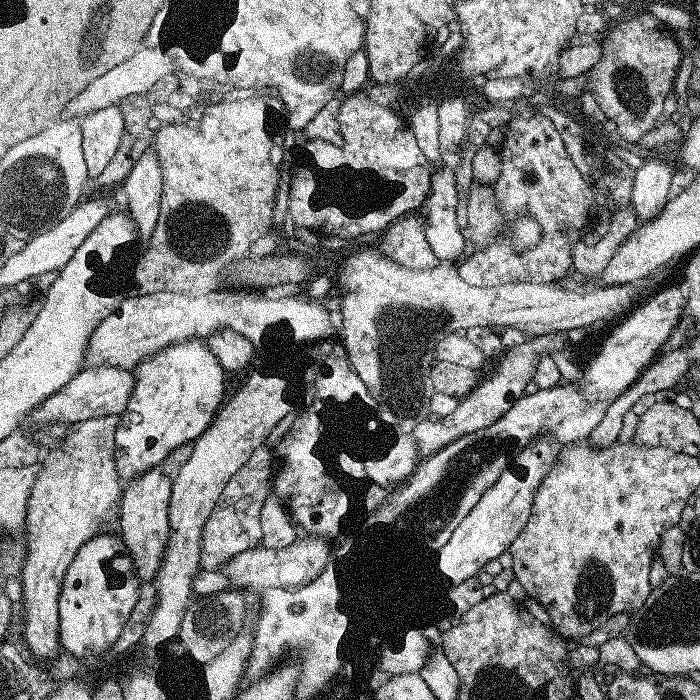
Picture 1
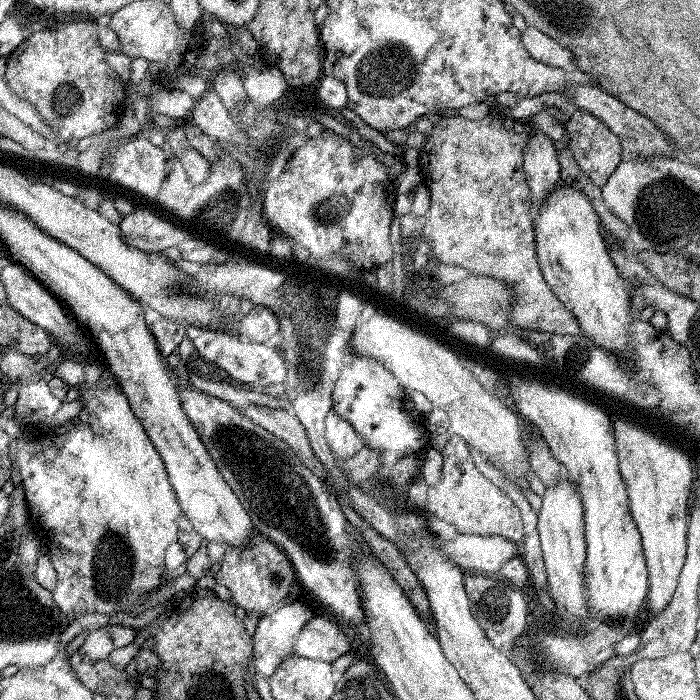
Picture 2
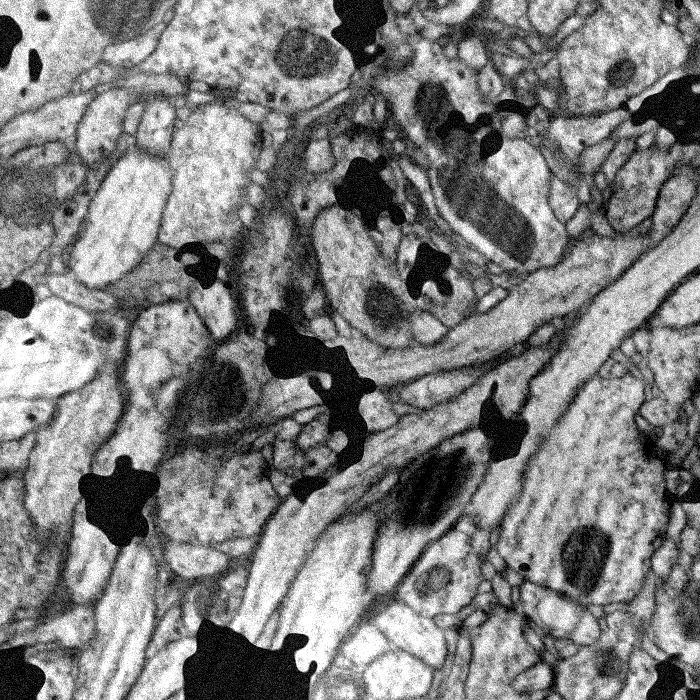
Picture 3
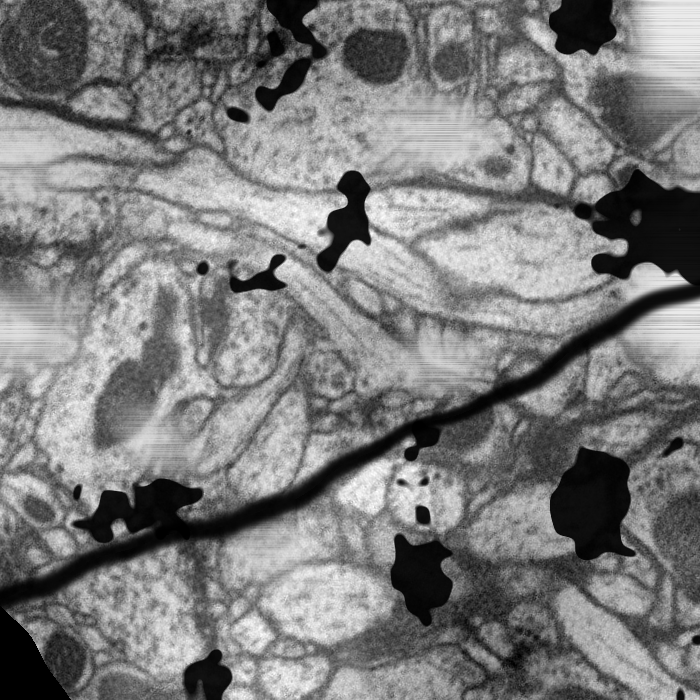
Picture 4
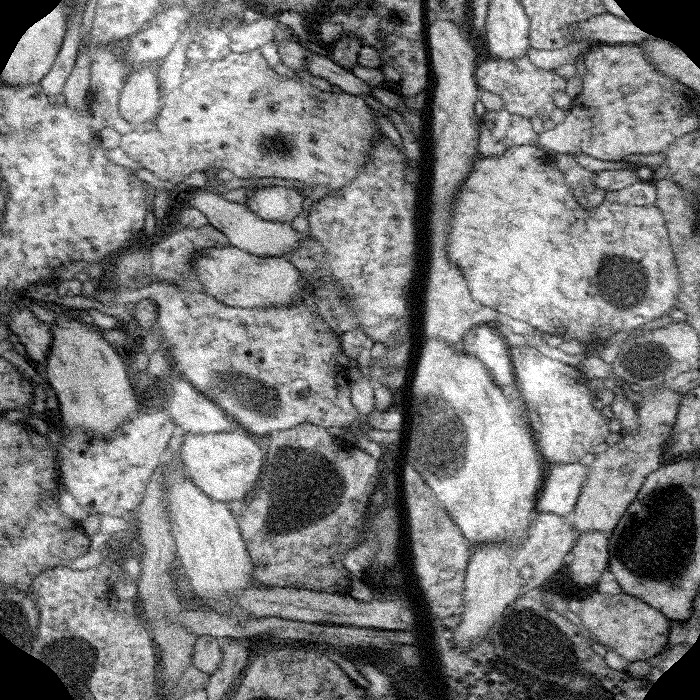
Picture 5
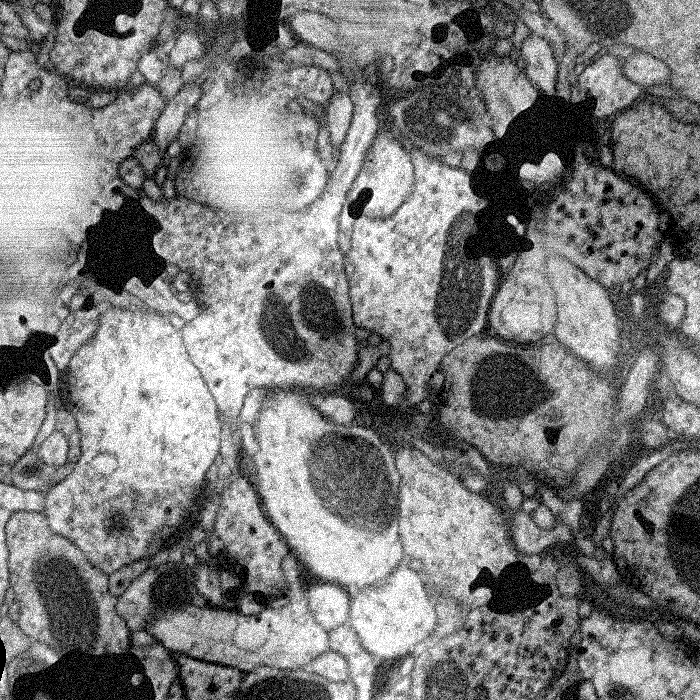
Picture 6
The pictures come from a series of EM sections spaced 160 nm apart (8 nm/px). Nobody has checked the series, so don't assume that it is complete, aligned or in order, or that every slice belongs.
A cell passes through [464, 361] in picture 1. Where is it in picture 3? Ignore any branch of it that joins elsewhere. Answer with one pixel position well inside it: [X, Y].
[425, 329]

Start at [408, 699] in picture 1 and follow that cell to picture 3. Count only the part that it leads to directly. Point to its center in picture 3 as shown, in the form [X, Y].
[398, 676]

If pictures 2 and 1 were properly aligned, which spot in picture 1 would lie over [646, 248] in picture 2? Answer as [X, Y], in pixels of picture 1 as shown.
[45, 230]

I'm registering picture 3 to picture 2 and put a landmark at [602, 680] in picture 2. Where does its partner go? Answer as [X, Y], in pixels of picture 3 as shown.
[101, 689]

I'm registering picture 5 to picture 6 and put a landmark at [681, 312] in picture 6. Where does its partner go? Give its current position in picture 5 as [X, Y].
[122, 584]

